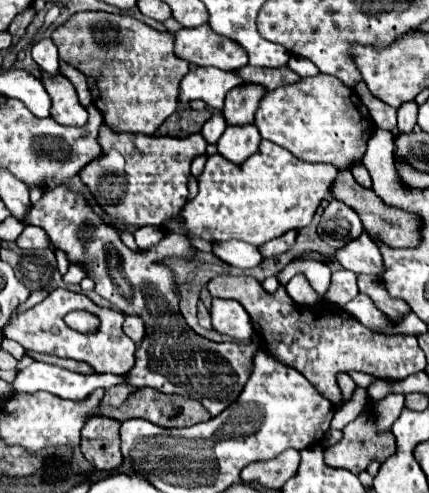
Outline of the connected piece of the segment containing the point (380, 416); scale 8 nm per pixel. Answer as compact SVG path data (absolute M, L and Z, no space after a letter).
M388 394L380 402L374 404L374 414L378 420L380 430L390 430L394 420L400 416L404 408L404 396L402 394Z

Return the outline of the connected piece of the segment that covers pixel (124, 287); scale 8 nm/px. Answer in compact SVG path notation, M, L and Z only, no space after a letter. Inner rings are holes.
M56 186L52 190L46 190L44 196L30 208L30 216L26 218L26 224L34 224L40 226L48 232L48 238L52 240L54 248L64 250L68 254L70 262L82 262L86 264L88 276L96 282L96 288L106 288L106 300L116 306L118 310L122 310L126 316L138 316L144 320L146 326L146 336L142 338L142 342L136 348L136 364L134 368L124 376L126 384L132 388L156 388L158 392L164 394L182 394L194 400L200 400L200 404L212 414L218 416L224 408L228 408L242 392L242 388L246 386L250 372L252 372L252 358L254 352L258 350L256 342L250 344L238 344L238 342L212 342L206 340L202 336L190 336L190 328L186 324L186 320L182 318L180 310L178 310L178 296L176 296L176 288L174 288L174 276L172 272L160 264L160 260L169 256L183 256L190 258L194 256L194 248L190 244L190 240L186 236L178 236L178 234L166 234L156 246L152 246L150 250L140 250L134 252L128 246L124 246L124 242L118 238L118 234L98 216L90 210L90 206L84 202L82 196L70 192L64 186Z

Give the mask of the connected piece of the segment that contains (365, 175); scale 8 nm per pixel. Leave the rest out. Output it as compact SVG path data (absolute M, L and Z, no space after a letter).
M362 163L356 164L356 166L352 166L351 172L358 184L364 186L365 188L371 188L371 177Z

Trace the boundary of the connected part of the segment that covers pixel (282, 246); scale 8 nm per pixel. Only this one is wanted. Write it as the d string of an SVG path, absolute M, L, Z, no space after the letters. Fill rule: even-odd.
M280 236L280 238L274 238L274 240L270 240L270 242L266 242L264 246L260 246L260 254L262 254L264 258L278 256L278 254L282 254L282 252L286 252L286 250L288 250L288 244L284 242L282 236Z

